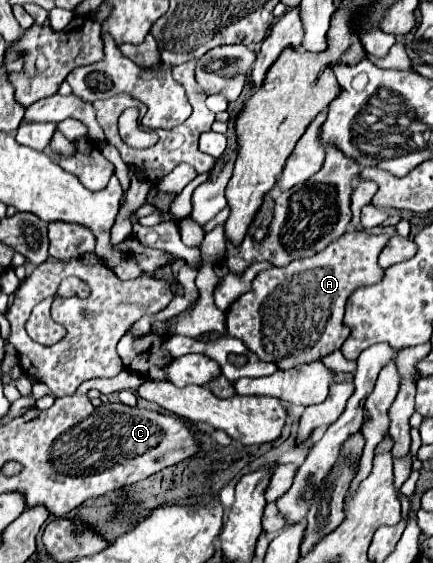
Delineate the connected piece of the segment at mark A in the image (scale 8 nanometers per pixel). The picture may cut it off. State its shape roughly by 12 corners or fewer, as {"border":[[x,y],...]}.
{"border":[[352,230],[258,272],[228,336],[280,370],[350,336],[350,294],[384,278],[386,234]]}

